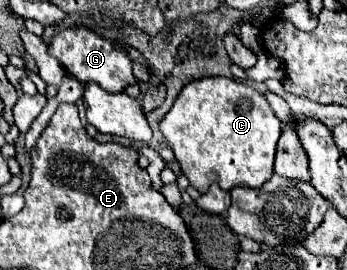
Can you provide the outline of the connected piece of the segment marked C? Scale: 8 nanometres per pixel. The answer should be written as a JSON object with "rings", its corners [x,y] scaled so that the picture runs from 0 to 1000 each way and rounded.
{"rings":[[[620,281],[556,296],[522,333],[499,400],[464,444],[464,489],[481,511],[493,556],[504,563],[522,637],[573,711],[597,711],[614,674],[625,674],[643,704],[666,704],[677,689],[752,696],[787,652],[793,541],[810,504],[810,452],[798,444],[752,341],[689,296]]]}

